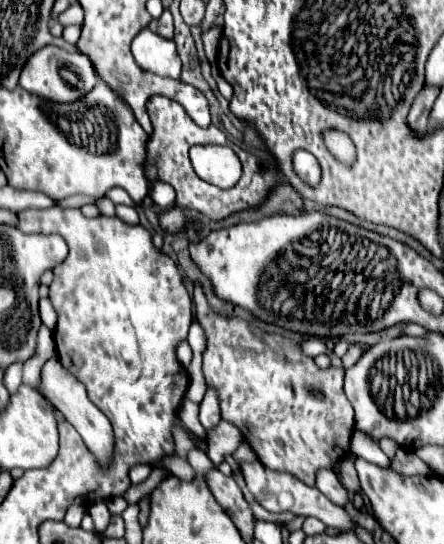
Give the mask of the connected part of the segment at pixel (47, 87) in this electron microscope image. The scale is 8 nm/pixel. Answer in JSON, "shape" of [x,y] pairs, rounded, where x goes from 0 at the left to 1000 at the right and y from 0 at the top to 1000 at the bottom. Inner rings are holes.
{"shape":[[[99,85],[95,92],[86,92],[86,99],[68,103],[68,114],[59,114],[59,121],[50,125],[50,136],[45,136],[45,158],[54,165],[63,165],[68,173],[90,176],[99,184],[131,188],[131,191],[180,184],[189,173],[198,173],[216,158],[216,151],[221,147],[212,136],[212,121],[198,103],[158,99],[131,85]]]}

